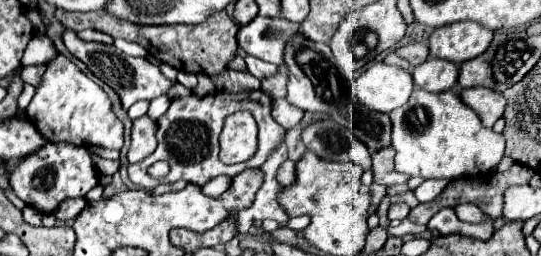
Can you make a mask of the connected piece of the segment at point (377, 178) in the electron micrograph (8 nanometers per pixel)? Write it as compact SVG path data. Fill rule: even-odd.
M386 147L386 149L378 149L374 151L380 157L372 159L372 173L374 173L374 183L382 183L386 187L396 185L396 183L406 183L408 177L404 177L402 173L394 171L394 149Z

